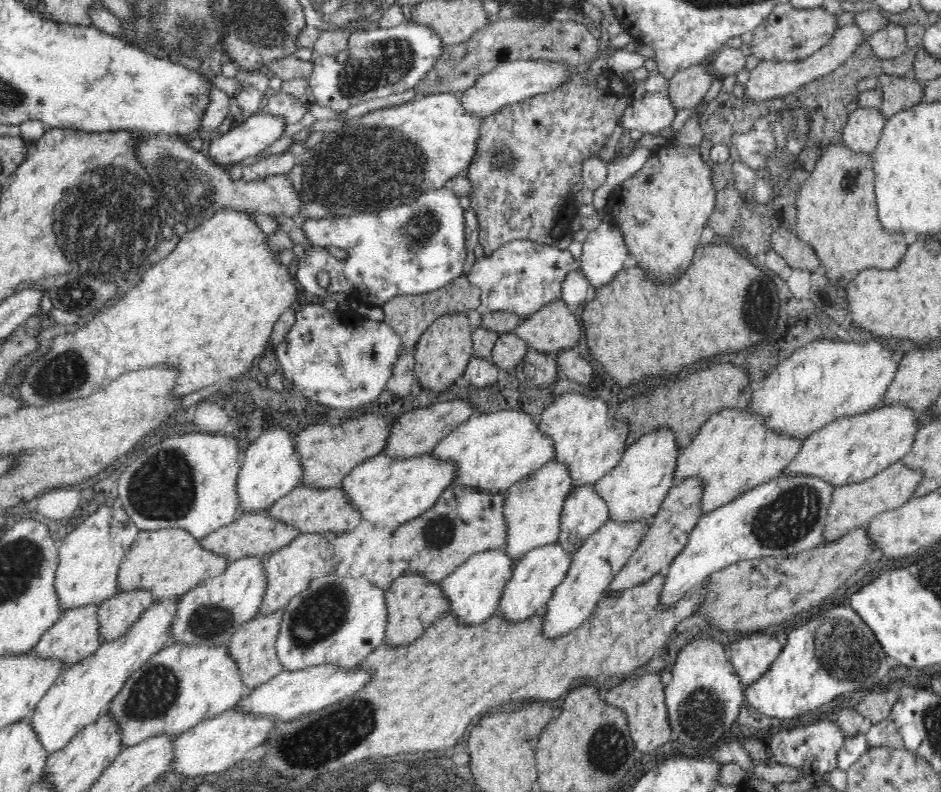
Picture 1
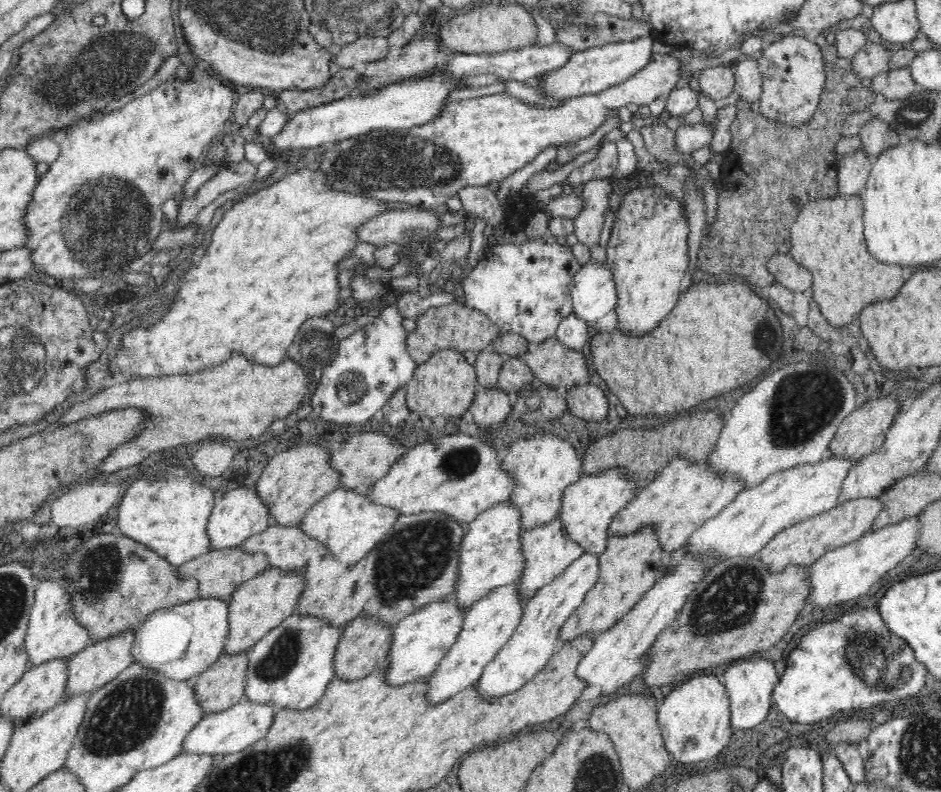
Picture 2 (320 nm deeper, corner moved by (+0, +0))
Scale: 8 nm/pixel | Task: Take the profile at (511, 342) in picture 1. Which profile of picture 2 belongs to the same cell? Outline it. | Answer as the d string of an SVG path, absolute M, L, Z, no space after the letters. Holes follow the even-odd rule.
M504 357L498 373L498 388L507 393L516 393L522 387L533 388L535 382L532 369L521 357Z

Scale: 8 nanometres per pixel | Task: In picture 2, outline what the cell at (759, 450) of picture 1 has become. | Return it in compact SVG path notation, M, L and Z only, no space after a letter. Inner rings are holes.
M676 457L654 481L641 487L626 509L614 516L610 536L631 533L646 524L656 524L662 547L668 553L684 547L702 524L730 505L744 490L747 490L747 486L742 475L717 472L709 460L694 462L690 458Z

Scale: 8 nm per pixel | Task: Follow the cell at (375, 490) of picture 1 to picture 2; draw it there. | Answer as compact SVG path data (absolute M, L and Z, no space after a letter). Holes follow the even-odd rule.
M341 484L306 512L300 523L302 529L326 544L331 554L338 555L344 564L354 566L389 534L390 528L401 515L398 508L377 504L371 498L370 492L371 488L366 493L360 493Z

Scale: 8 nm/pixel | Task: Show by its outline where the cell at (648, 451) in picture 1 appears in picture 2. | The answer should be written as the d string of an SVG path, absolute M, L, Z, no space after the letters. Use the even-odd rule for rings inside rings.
M621 466L608 468L600 473L585 475L565 493L563 508L558 517L562 517L562 524L566 531L578 543L582 543L584 551L602 553L606 550L614 516L622 509L626 509L641 490L642 486L636 482L634 475L635 472L630 468L621 468Z

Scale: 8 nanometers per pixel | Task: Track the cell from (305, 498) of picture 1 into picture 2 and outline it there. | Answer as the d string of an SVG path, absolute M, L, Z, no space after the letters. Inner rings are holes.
M272 523L262 532L249 536L243 543L243 546L248 551L264 551L269 556L270 566L283 569L306 567L310 560L318 558L329 551L326 544L306 533L300 524L281 525L280 523Z

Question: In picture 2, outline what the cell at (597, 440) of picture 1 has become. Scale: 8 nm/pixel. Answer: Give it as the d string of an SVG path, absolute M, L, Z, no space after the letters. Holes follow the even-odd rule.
M552 432L531 434L511 444L502 456L503 468L518 479L510 500L522 511L522 527L529 529L558 517L565 493L586 475L583 458L584 454L578 453L568 438Z

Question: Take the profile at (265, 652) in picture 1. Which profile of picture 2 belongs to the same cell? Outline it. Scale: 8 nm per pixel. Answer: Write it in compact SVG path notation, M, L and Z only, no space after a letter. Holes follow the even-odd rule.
M249 651L224 652L193 680L194 689L200 695L200 700L205 708L204 714L224 710L245 697L246 674L248 674L248 662L250 662Z

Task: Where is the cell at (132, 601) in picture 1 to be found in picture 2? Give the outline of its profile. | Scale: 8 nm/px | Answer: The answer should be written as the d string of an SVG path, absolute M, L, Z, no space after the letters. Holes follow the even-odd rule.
M122 629L115 635L100 639L99 641L90 642L82 650L75 652L68 662L68 684L66 684L66 695L81 693L84 691L94 692L103 684L110 682L114 677L118 676L125 668L130 666L134 661L133 644L136 629Z

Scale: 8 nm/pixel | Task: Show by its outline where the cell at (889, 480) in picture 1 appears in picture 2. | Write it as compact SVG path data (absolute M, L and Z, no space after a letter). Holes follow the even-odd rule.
M858 497L846 500L842 504L824 512L810 516L791 524L788 528L773 536L760 550L764 565L774 572L786 569L788 565L812 565L825 552L836 547L851 543L872 529L872 524L878 519L884 509L884 502L878 497Z

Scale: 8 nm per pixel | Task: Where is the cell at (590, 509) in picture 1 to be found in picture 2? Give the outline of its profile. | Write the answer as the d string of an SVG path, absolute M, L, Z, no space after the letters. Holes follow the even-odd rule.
M556 517L541 525L525 529L522 534L522 549L526 556L526 569L518 583L520 583L522 595L526 596L526 600L532 598L539 588L550 584L551 580L554 580L558 574L562 574L566 570L566 566L570 566L572 561L584 552L582 543L578 543L566 531L562 524L562 517Z

